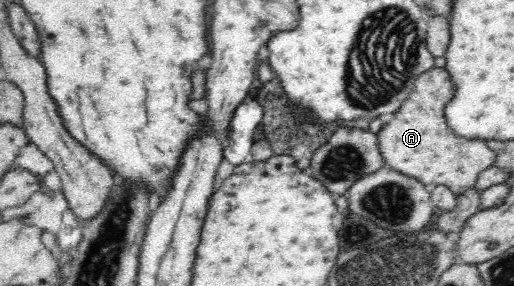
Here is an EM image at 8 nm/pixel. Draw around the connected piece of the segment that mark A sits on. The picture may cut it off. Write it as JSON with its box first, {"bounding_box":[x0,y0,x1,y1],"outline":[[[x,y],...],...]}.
{"bounding_box":[378,68,496,195],"outline":[[[432,68],[420,74],[414,81],[414,90],[406,98],[406,104],[402,104],[398,114],[394,114],[394,120],[378,132],[378,144],[380,144],[380,153],[384,156],[383,160],[388,162],[388,167],[392,170],[412,176],[424,182],[429,188],[438,185],[447,186],[455,195],[459,195],[474,187],[478,174],[494,165],[496,153],[482,140],[464,140],[452,134],[444,118],[444,106],[452,96],[454,96],[454,86],[450,86],[450,77],[444,68]]]}

